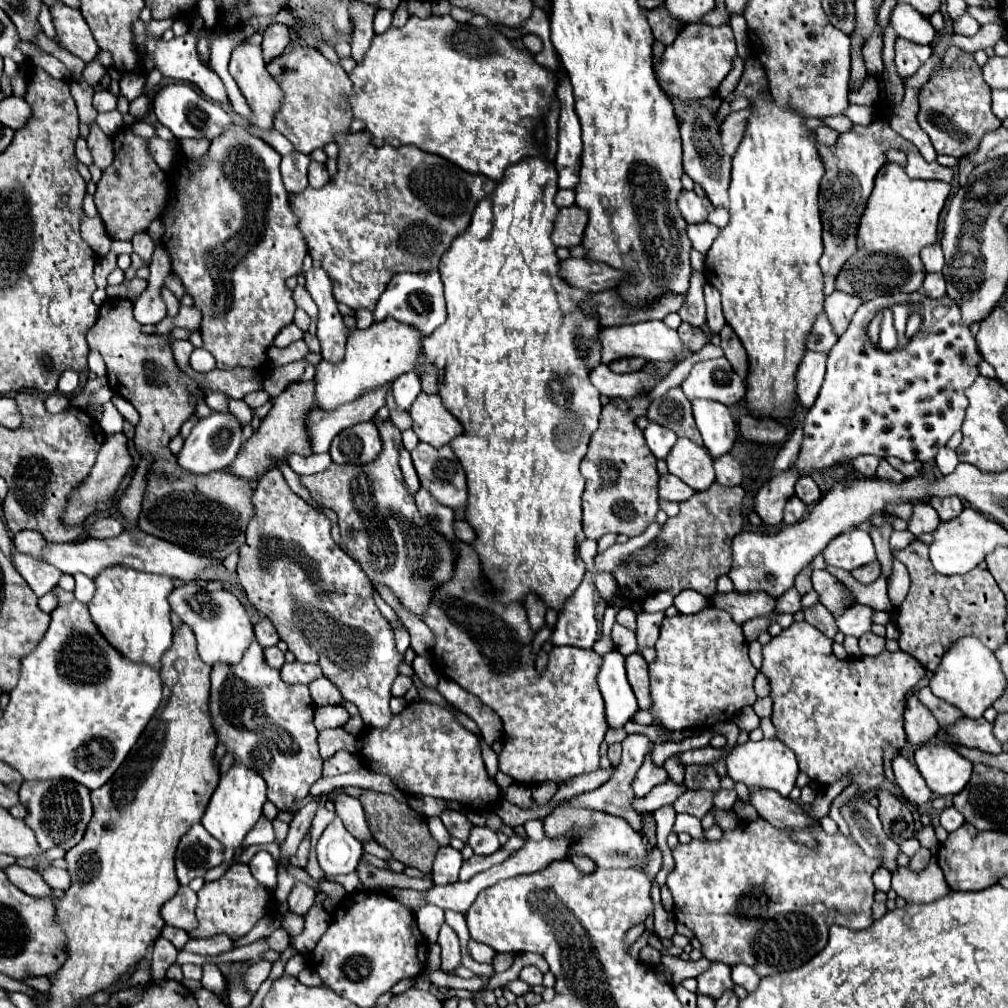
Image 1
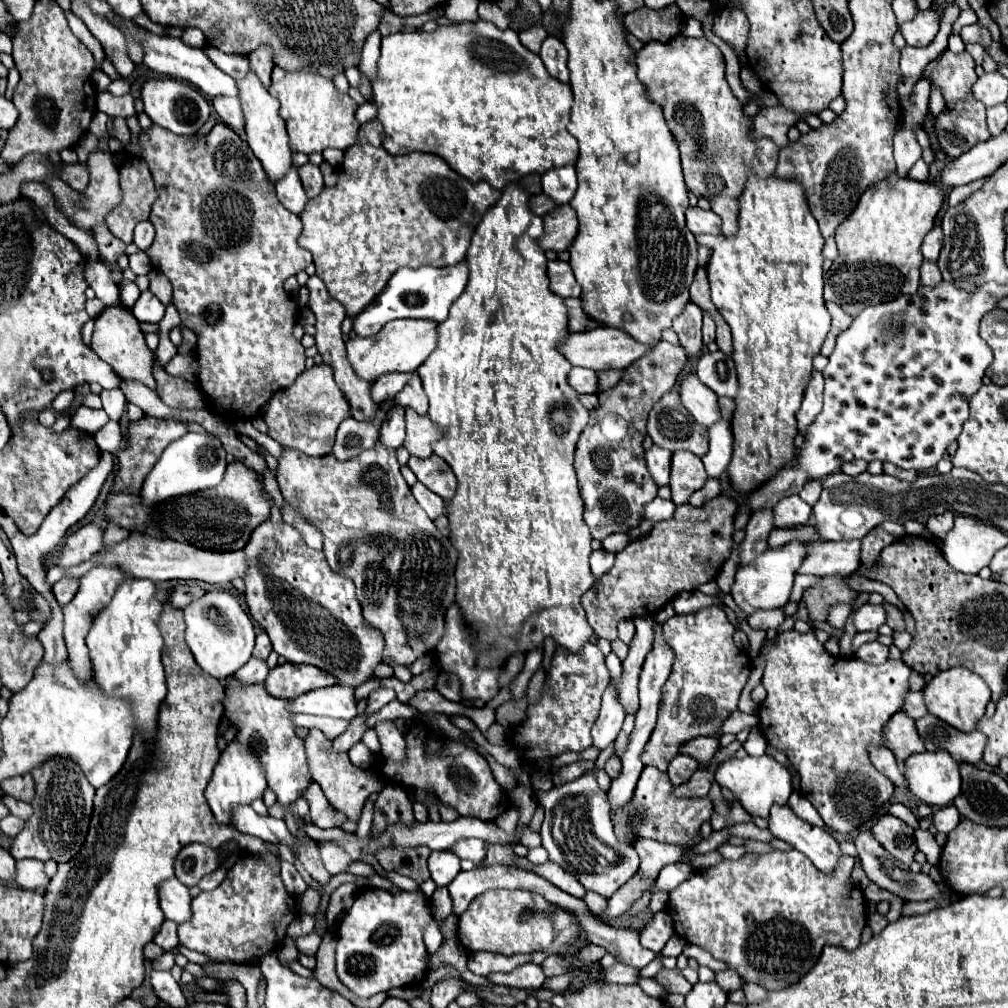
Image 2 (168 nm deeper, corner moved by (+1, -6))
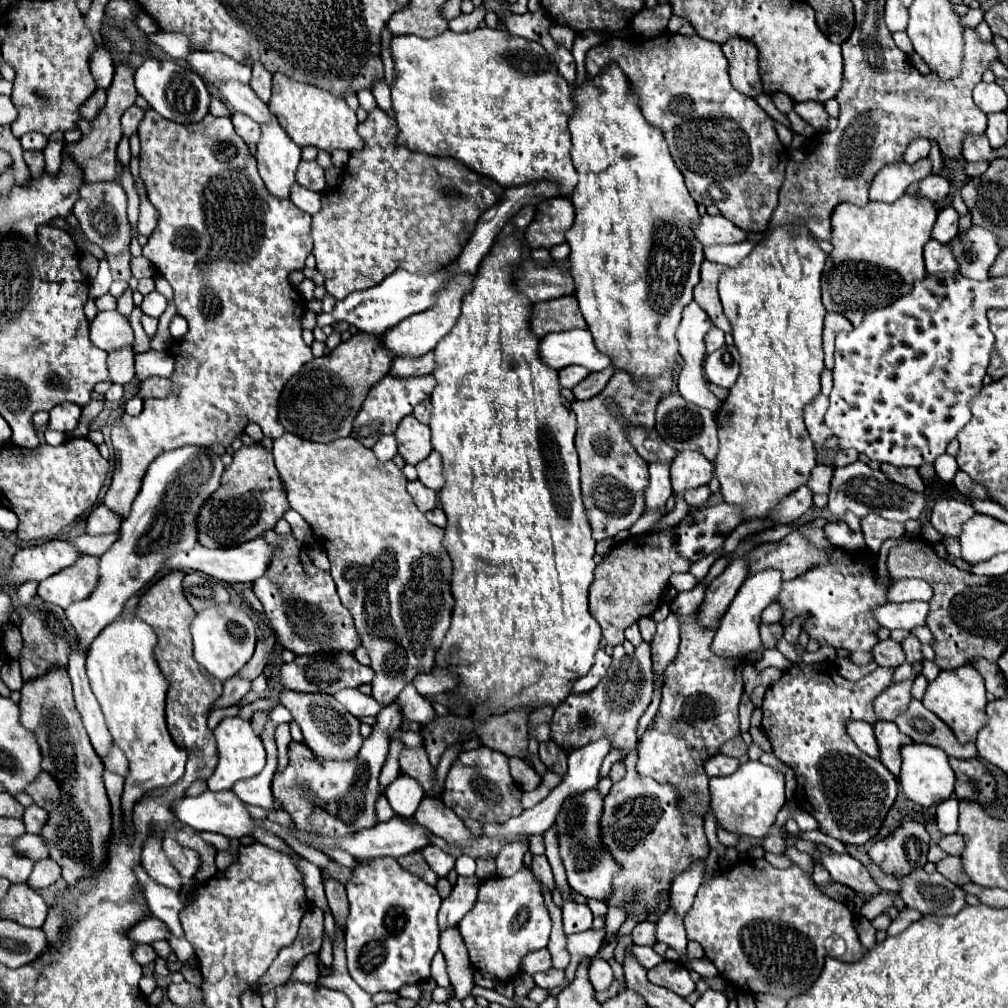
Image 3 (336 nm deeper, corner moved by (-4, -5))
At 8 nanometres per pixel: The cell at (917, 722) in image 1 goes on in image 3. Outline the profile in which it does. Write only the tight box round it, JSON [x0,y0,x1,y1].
[874,721,914,777]

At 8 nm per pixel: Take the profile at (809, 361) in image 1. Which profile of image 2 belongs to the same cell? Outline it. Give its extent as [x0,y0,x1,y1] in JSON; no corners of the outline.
[797,372,823,434]

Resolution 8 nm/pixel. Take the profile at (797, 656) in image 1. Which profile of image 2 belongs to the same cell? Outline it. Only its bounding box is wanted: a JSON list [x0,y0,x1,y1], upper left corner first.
[757,630,911,834]

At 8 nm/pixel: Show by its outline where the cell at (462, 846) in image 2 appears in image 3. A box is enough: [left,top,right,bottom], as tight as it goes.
[414,797,478,845]

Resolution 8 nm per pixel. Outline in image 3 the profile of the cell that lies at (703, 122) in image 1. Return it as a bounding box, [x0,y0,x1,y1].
[586,33,788,233]

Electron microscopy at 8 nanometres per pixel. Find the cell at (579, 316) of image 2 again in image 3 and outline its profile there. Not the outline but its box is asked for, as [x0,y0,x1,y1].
[532,295,584,337]

